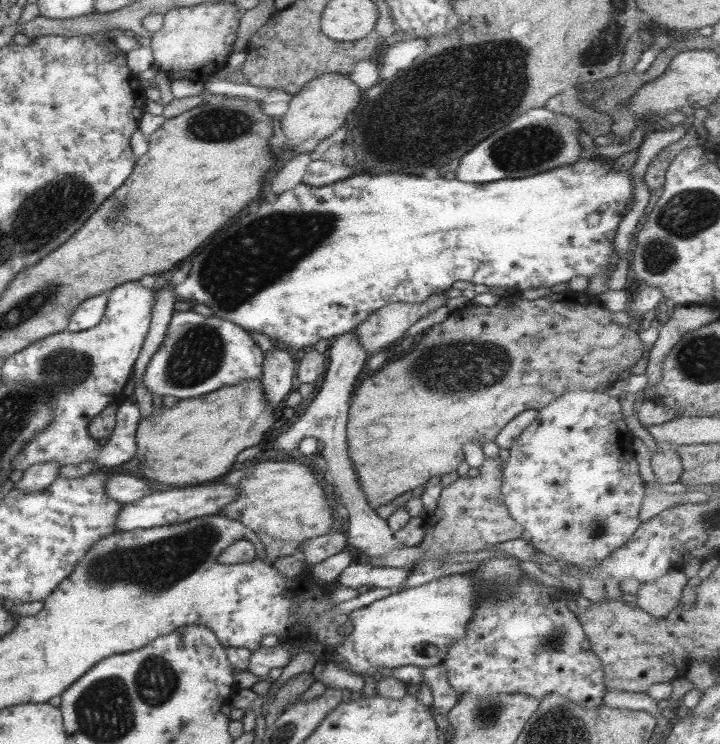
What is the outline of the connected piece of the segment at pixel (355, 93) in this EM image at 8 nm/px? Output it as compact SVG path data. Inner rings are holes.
M338 73L323 74L305 83L303 88L290 99L289 108L279 121L281 132L287 139L283 144L283 150L301 146L308 139L321 141L331 138L331 134L347 121L345 116L353 116L361 96L363 95L356 84L347 76Z

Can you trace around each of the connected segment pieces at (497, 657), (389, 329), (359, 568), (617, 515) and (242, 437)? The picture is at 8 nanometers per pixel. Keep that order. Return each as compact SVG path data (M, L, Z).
M491 558L470 572L479 597L474 600L465 635L453 642L441 662L449 686L458 695L469 692L472 696L495 696L505 692L541 699L547 694L559 694L581 708L600 704L606 691L602 666L599 658L591 652L576 614L568 608L568 601L575 598L573 592L522 580L524 573L520 570L520 562L513 558Z
M444 291L427 296L419 304L403 302L385 304L352 330L354 338L358 346L369 355L391 347L409 326L417 322L417 319L426 316L439 306L445 306L446 299L447 294Z
M351 562L336 579L345 588L359 588L359 586L373 588L389 588L396 593L403 588L410 569L375 567L368 563Z
M583 390L569 391L551 401L540 411L536 411L536 417L532 423L520 432L520 435L509 445L507 462L502 465L502 478L500 490L504 505L509 516L521 525L527 534L533 548L541 554L553 558L558 564L567 564L577 569L593 569L597 563L608 558L616 549L627 543L629 536L639 526L639 510L644 499L644 483L638 475L638 466L634 457L632 440L634 436L629 431L627 424L621 415L621 405L617 396L607 395L606 392L596 393Z
M261 377L178 400L171 407L153 407L151 415L140 418L137 423L137 452L119 466L117 472L127 472L153 484L175 486L176 489L219 481L241 450L255 446L261 436L267 436L278 411L267 406Z

